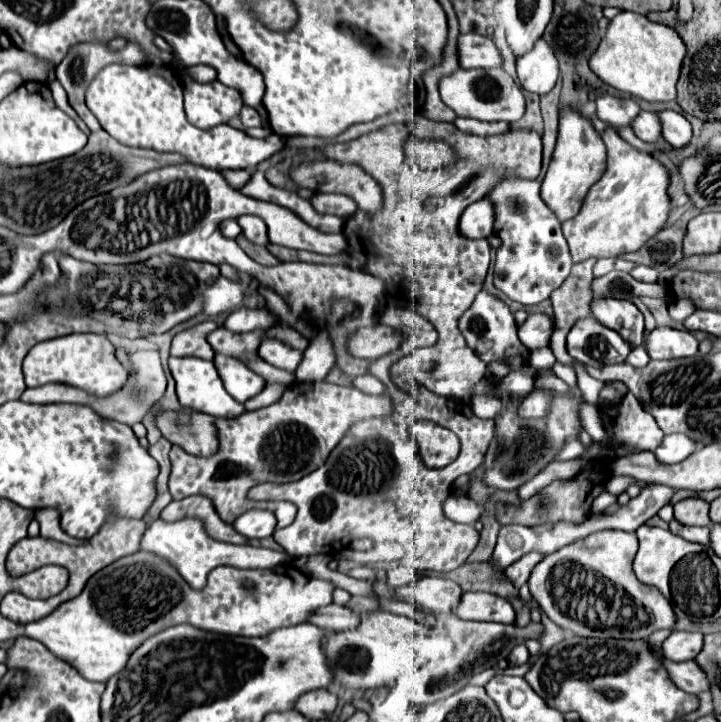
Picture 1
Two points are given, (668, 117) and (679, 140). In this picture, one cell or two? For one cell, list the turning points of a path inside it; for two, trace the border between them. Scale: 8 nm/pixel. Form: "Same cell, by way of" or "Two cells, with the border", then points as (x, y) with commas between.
Same cell, by way of (684, 134)

